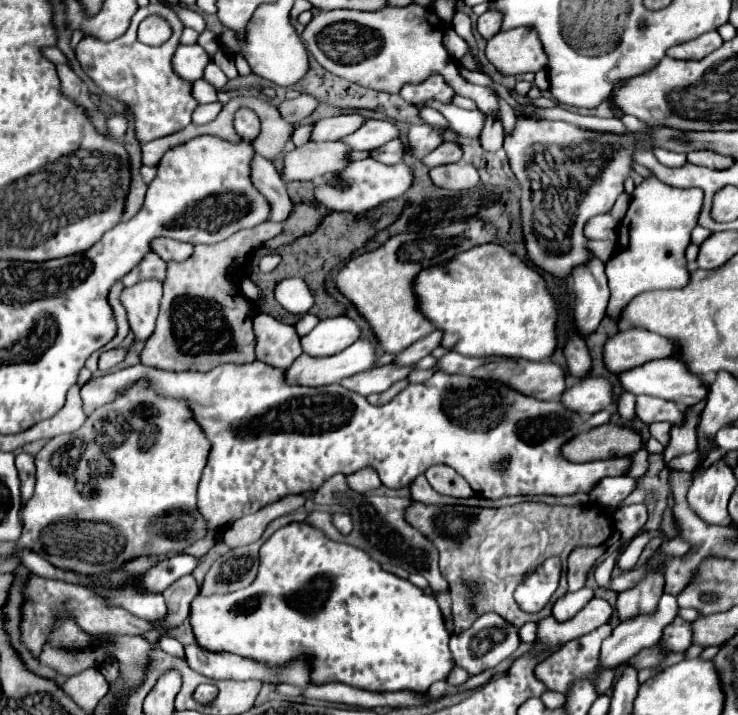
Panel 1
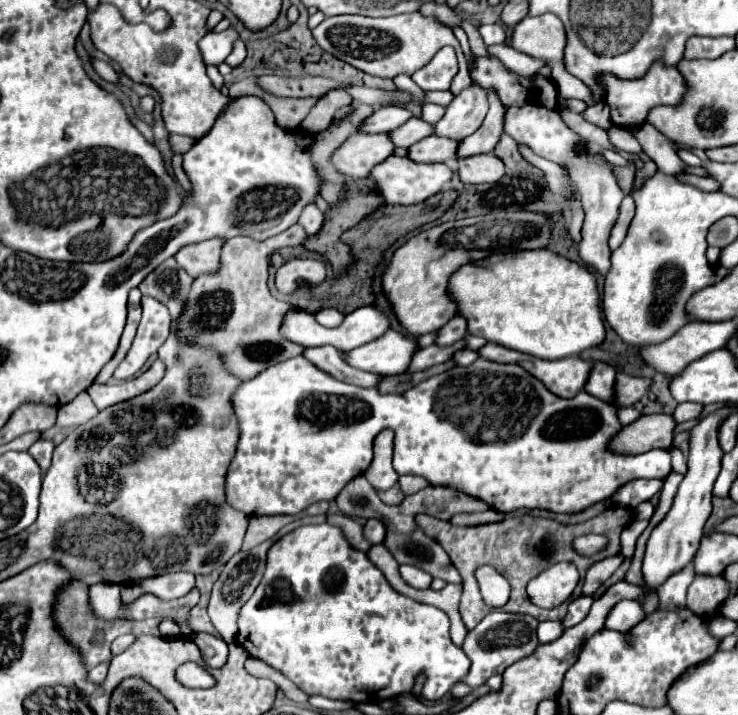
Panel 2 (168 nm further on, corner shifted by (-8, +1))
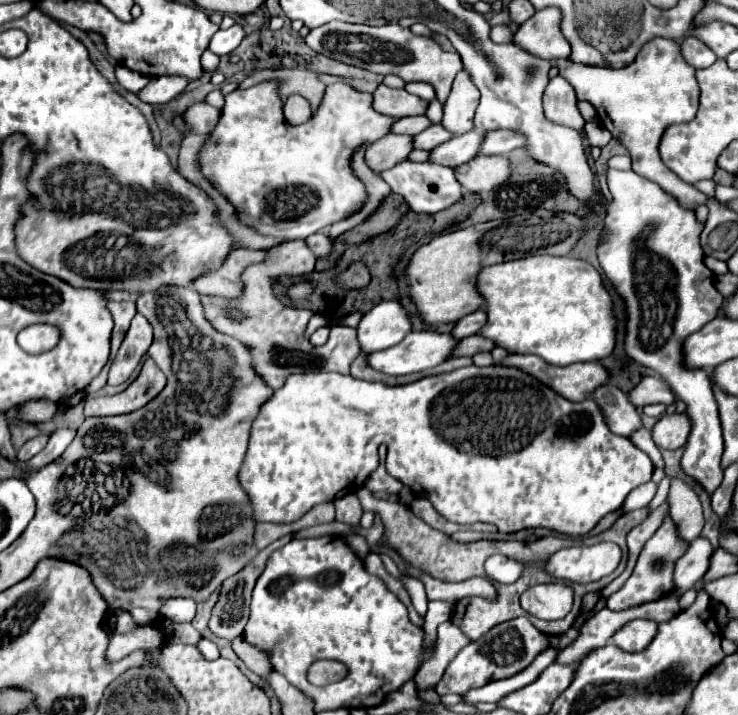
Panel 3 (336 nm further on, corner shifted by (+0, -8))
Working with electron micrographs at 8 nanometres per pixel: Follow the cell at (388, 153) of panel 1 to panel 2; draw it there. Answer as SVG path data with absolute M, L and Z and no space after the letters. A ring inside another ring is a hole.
M428 136L420 142L416 142L414 146L410 146L410 158L418 160L418 162L448 162L448 160L456 160L456 146L460 142L458 140L450 140L450 138L440 138L440 136Z

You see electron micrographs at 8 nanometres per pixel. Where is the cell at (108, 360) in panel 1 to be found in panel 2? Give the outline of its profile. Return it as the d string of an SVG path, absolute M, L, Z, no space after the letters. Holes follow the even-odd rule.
M142 296L142 320L138 326L138 334L132 342L128 356L116 368L114 378L116 380L132 378L144 366L148 356L154 354L164 344L164 340L168 338L168 332L170 332L168 308L156 302L156 298Z

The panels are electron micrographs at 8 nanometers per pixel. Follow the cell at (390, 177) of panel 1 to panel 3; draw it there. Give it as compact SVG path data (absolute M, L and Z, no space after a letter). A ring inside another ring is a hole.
M404 161L398 163L396 167L384 171L380 175L392 189L392 193L398 193L404 197L404 201L408 203L408 207L414 213L436 213L442 211L444 207L450 207L452 203L456 203L462 195L462 187L454 177L454 169L442 167L442 165L434 165L434 163L412 163L412 161ZM420 175L422 183L414 181L412 177Z

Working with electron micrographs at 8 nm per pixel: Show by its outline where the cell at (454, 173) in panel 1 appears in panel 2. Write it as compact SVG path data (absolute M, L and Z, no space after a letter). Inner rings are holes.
M476 154L468 158L458 158L458 176L466 184L498 182L506 174L504 162L494 154Z

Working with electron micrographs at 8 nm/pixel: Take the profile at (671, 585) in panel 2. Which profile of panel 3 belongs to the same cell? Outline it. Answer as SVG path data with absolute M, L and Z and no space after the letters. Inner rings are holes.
M698 537L690 543L688 551L676 561L672 595L682 597L686 591L694 589L694 583L700 581L708 569L708 559L710 559L712 551L714 551L714 547L704 537Z

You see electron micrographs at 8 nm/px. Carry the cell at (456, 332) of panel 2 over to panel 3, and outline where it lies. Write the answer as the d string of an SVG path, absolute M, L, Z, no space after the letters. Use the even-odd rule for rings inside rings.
M474 311L474 313L466 315L464 319L460 319L450 333L452 333L456 339L464 339L464 337L468 337L468 335L476 335L482 325L484 325L484 313L482 313L482 311Z

